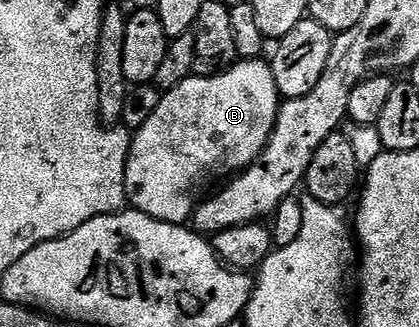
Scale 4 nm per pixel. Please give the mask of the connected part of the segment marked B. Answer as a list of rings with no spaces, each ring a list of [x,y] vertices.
[[[241,60],[221,74],[210,78],[194,76],[183,80],[174,90],[164,91],[151,120],[135,131],[129,143],[127,164],[123,168],[123,194],[128,205],[160,222],[188,223],[199,205],[201,189],[208,182],[240,174],[265,151],[282,101],[272,65],[265,60]]]

